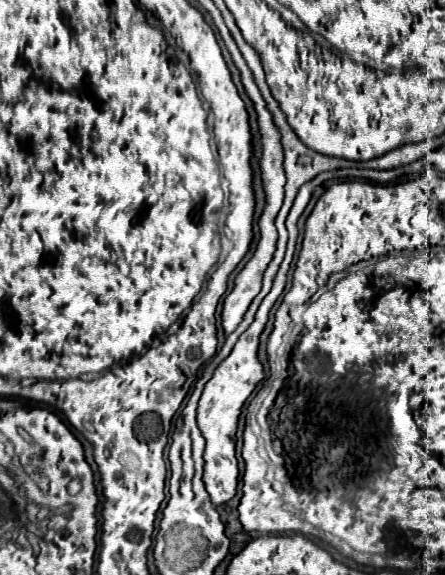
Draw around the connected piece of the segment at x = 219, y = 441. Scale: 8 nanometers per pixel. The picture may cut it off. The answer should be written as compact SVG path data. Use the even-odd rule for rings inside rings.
M342 168L342 170L334 170L334 172L326 172L326 174L320 174L318 178L314 178L312 182L308 182L308 186L302 186L298 190L298 198L294 200L294 206L288 214L288 220L286 220L286 228L290 232L290 238L288 238L288 248L286 248L286 256L282 260L282 266L274 278L274 286L270 290L270 294L262 300L256 316L254 316L254 322L248 326L248 330L242 334L242 338L238 338L234 350L230 352L230 358L226 358L226 362L222 362L218 366L218 370L214 372L214 376L208 380L202 396L200 396L200 402L198 402L198 412L196 412L196 424L200 428L200 434L204 436L206 440L206 448L204 448L204 484L206 484L206 492L210 494L212 502L216 506L228 502L230 498L234 498L236 494L236 486L238 486L238 460L236 460L236 450L234 450L234 444L236 444L236 422L238 422L238 416L240 416L240 408L242 404L246 402L246 398L252 394L252 390L256 388L256 384L264 378L264 372L262 372L262 364L258 362L256 358L256 352L258 352L258 336L260 332L264 330L266 322L268 322L268 312L272 308L272 304L276 302L276 298L282 294L284 286L286 286L286 272L290 268L290 262L292 262L292 256L294 256L294 246L296 246L296 240L298 240L298 218L302 216L304 208L306 208L306 196L312 194L312 190L330 180L330 178L354 178L354 180L370 180L370 182L380 182L380 184L388 184L392 180L396 180L398 176L398 168L392 168L392 170L362 170L362 168Z

